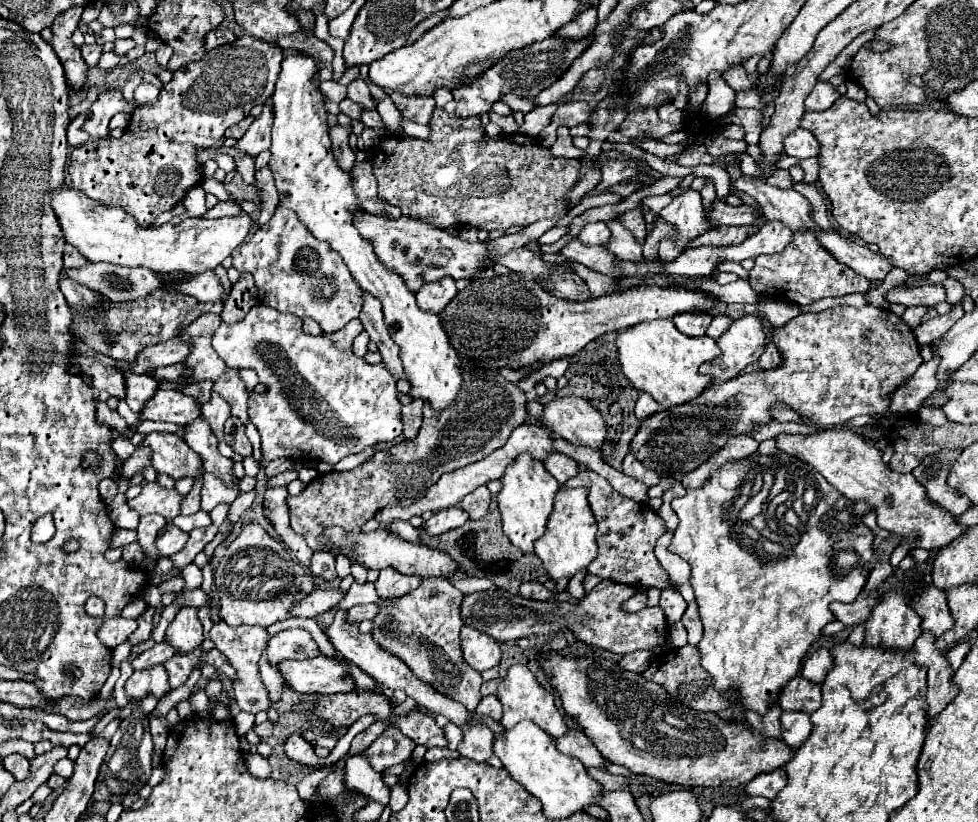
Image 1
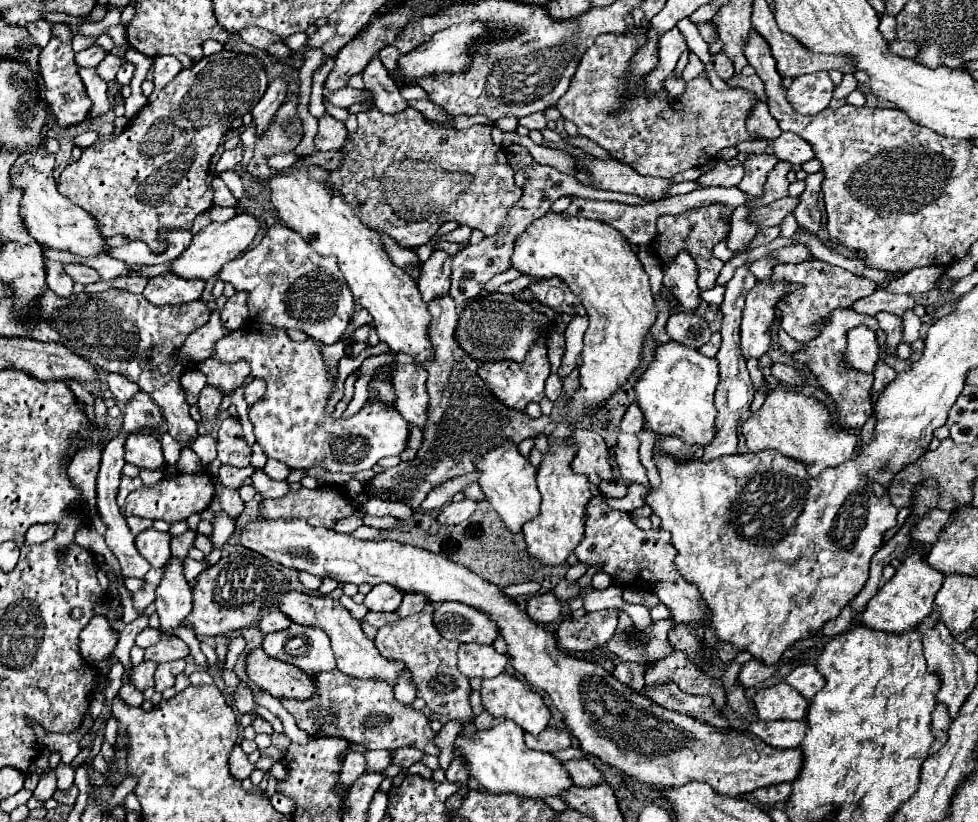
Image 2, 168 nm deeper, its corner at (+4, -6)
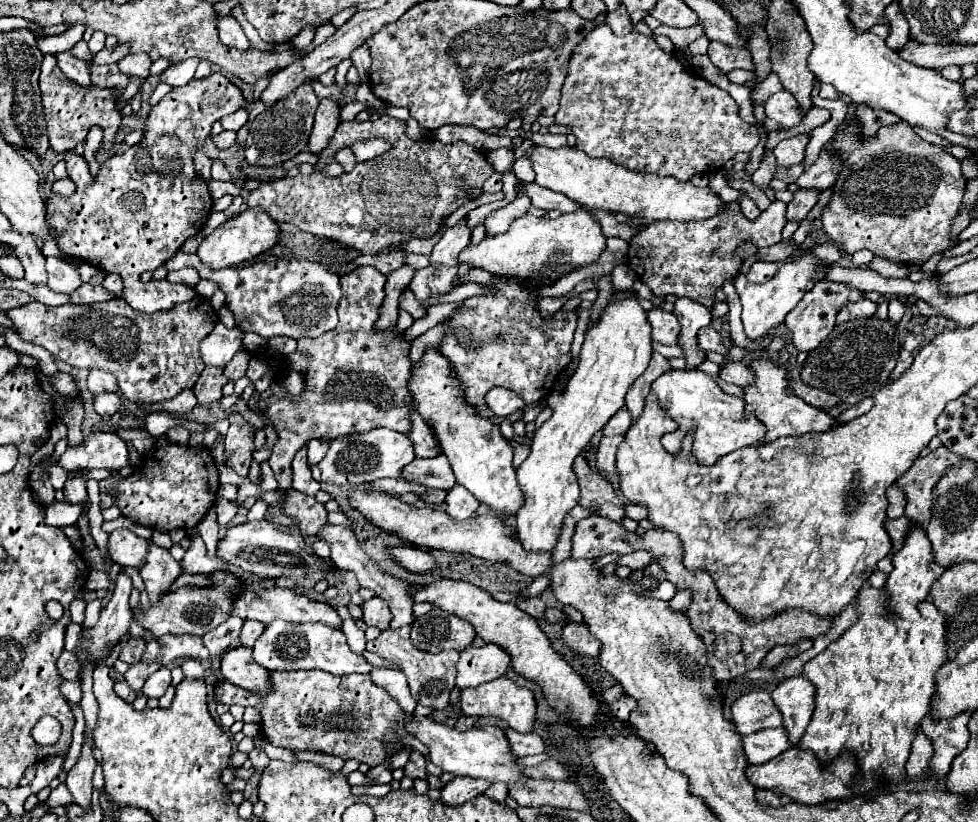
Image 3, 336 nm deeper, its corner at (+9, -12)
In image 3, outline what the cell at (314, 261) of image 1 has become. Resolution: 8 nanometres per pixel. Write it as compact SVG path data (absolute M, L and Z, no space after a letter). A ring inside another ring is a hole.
M178 250L166 263L168 271L193 267L201 279L213 280L227 296L227 308L235 314L235 322L243 332L255 332L263 338L291 336L319 338L321 334L337 326L337 304L341 300L339 276L323 268L323 264L311 260L277 258L271 256L265 262L253 262L243 268L211 270L204 267L196 254Z

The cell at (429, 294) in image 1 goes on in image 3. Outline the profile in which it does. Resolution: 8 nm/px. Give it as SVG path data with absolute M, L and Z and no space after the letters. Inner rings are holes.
M461 220L459 224L449 228L443 234L443 238L435 244L435 248L429 256L429 262L443 264L443 266L459 266L457 254L461 254L461 250L465 250L465 246L469 244L469 236L471 236L471 230L465 226L465 220Z

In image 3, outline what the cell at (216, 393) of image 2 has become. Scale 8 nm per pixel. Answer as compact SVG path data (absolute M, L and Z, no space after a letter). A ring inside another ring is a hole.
M205 366L205 370L201 372L197 384L193 386L193 392L197 396L197 404L209 406L213 402L219 402L221 400L221 388L225 384L227 384L227 380L225 380L221 368Z

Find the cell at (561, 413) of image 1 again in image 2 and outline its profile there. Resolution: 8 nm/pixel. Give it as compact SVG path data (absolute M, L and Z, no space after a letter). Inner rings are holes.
M578 430L574 444L578 444L578 454L572 462L574 472L586 474L594 486L600 486L600 482L614 482L612 468L608 464L608 448L598 432Z

